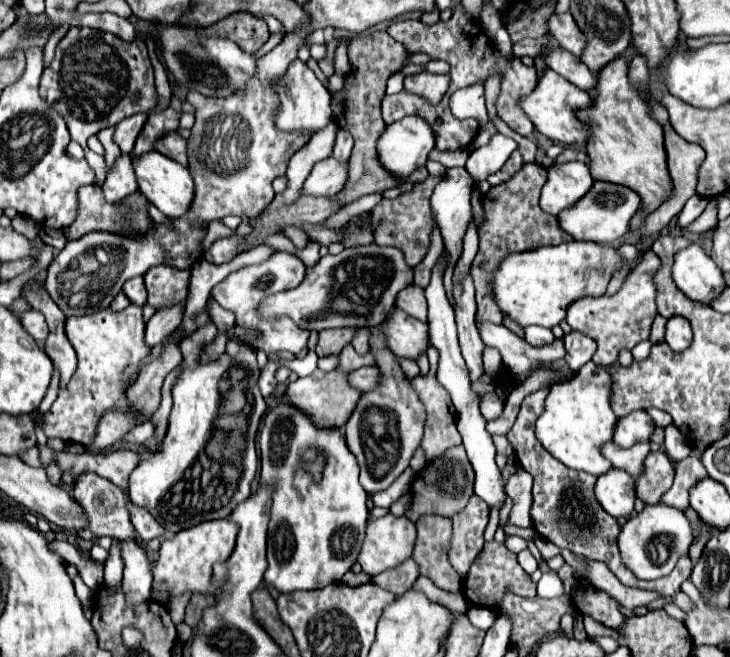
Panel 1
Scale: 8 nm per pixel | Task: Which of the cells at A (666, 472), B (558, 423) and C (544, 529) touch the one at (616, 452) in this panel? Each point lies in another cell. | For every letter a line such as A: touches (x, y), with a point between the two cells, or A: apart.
A: touches (642, 466)
B: touches (603, 454)
C: apart

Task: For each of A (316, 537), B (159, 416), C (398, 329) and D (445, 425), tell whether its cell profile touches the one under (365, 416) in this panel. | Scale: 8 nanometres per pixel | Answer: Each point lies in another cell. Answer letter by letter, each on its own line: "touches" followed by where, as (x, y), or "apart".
A: touches (357, 462)
B: apart
C: touches (386, 343)
D: touches (424, 414)

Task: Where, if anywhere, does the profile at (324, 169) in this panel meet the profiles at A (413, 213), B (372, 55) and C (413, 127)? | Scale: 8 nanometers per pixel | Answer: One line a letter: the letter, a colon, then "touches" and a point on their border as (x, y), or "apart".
A: apart
B: touches (347, 179)
C: apart

